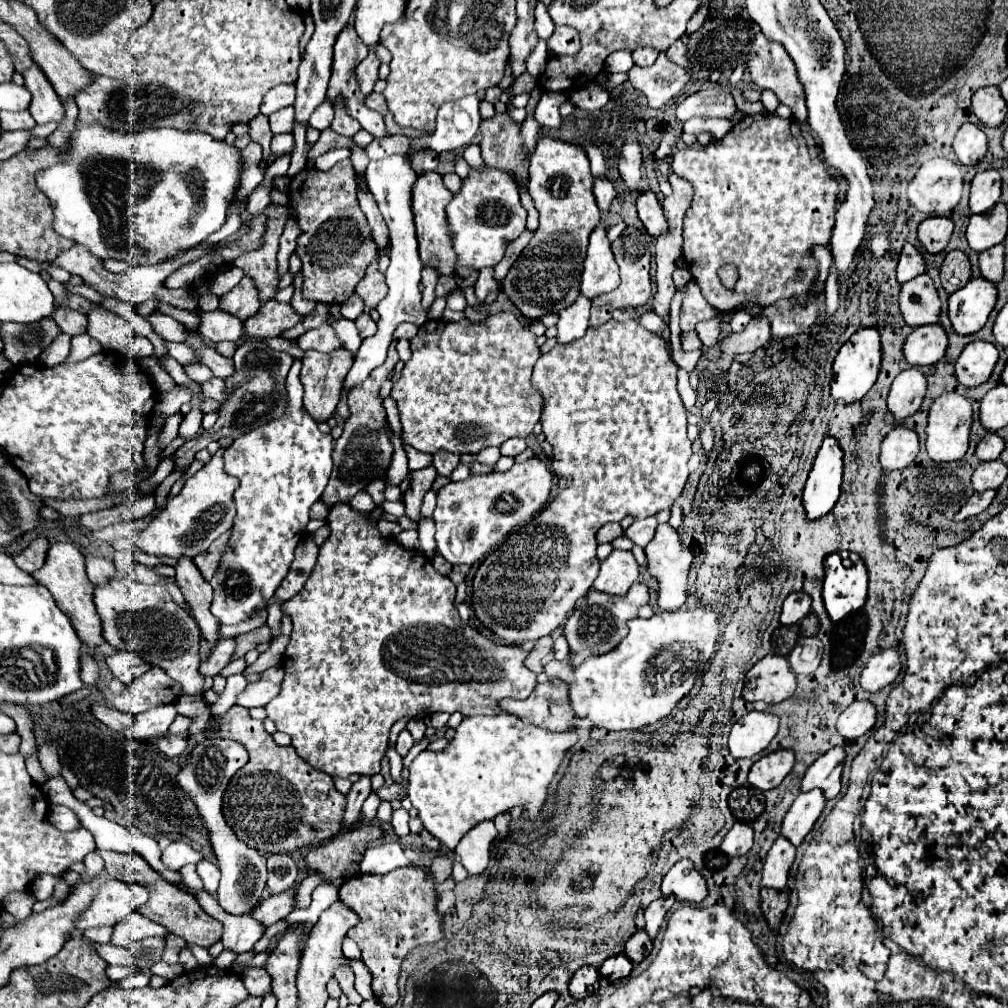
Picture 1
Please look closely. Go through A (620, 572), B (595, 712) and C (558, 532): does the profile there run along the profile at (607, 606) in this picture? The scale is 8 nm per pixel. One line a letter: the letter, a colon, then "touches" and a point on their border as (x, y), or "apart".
A: touches (614, 595)
B: touches (608, 651)
C: touches (582, 598)

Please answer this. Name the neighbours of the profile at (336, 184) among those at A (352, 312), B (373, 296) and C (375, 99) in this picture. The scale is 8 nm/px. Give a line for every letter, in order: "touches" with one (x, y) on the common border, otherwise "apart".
A: touches (348, 297)
B: touches (366, 271)
C: apart

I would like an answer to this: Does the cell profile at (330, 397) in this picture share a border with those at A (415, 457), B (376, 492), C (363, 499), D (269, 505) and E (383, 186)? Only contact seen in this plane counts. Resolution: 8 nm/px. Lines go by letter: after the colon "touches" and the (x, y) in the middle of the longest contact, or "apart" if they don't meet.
A: apart
B: apart
C: apart
D: touches (301, 383)
E: touches (347, 373)

